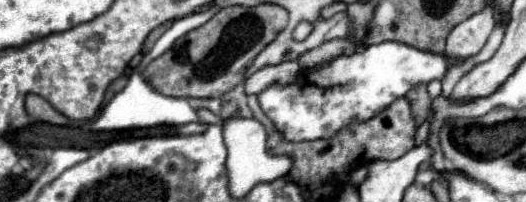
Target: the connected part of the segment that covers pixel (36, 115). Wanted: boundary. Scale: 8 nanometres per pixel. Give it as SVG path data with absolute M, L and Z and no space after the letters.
M30 93L26 97L26 111L30 115L30 119L34 121L44 121L44 123L52 123L52 125L74 125L74 121L70 121L68 117L64 117L62 113L58 113L46 99L42 99L40 95Z

